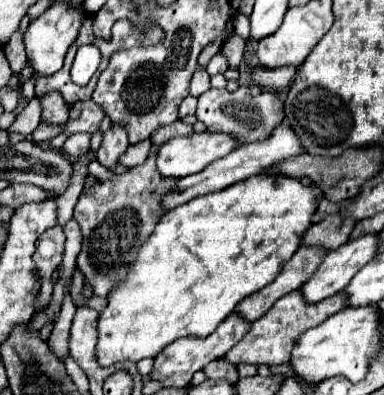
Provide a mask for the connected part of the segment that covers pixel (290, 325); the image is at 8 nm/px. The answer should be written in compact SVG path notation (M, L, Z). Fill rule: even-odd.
M293 291L279 299L261 319L251 323L251 331L225 355L231 363L253 363L253 365L281 365L289 363L289 355L293 351L293 343L303 335L303 331L321 325L325 319L329 319L333 313L345 309L345 301L341 299L341 293L321 301L321 303L305 303L301 291Z

